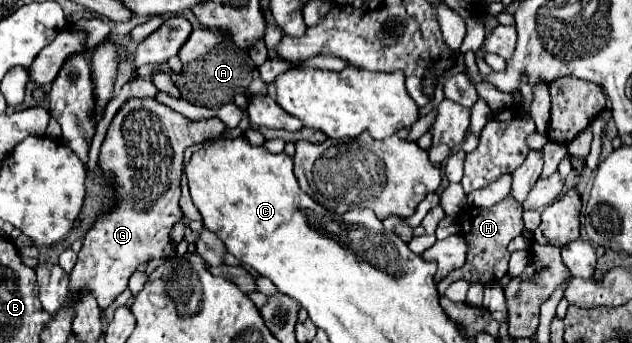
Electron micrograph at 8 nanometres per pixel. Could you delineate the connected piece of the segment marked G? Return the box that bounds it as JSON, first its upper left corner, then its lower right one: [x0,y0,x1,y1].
[69,98,225,310]

